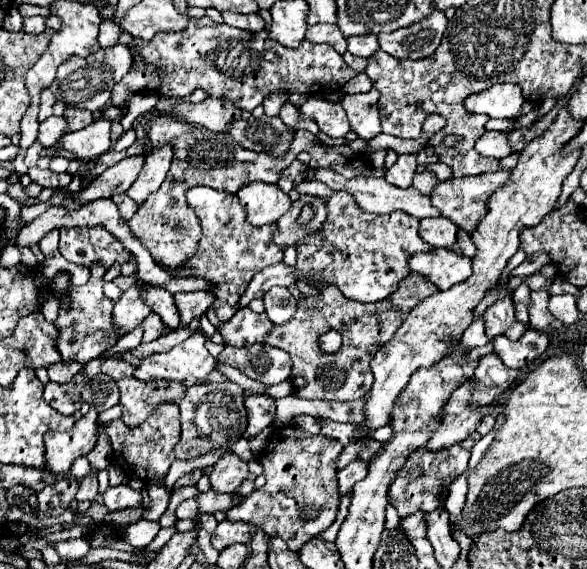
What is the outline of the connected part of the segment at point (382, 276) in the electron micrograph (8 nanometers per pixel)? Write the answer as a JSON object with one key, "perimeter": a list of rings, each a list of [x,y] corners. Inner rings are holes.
{"perimeter":[[[302,181],[298,185],[300,195],[324,197],[328,205],[328,217],[320,233],[312,233],[308,241],[300,241],[298,249],[298,277],[308,277],[308,283],[320,273],[324,285],[334,283],[348,299],[360,303],[382,301],[392,295],[398,283],[410,275],[408,257],[412,253],[430,251],[432,247],[418,235],[418,219],[394,211],[390,215],[374,215],[362,211],[354,197],[346,191],[330,191],[328,185],[320,181]]]}

